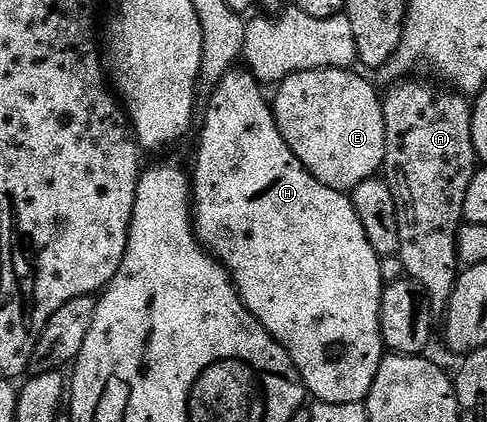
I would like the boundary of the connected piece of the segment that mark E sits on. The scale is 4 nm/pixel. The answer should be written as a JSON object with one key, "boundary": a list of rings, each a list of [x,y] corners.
{"boundary":[[[335,69],[335,75],[329,75],[329,79],[333,79],[335,85],[329,85],[329,107],[321,109],[321,115],[327,117],[327,123],[321,121],[321,141],[309,141],[309,145],[295,145],[291,147],[291,151],[297,156],[299,163],[303,163],[306,171],[315,179],[319,179],[319,183],[332,189],[351,191],[359,183],[376,178],[385,164],[385,116],[381,110],[383,97],[380,92],[377,94],[372,83],[364,81],[357,71],[339,75],[339,69]]]}

